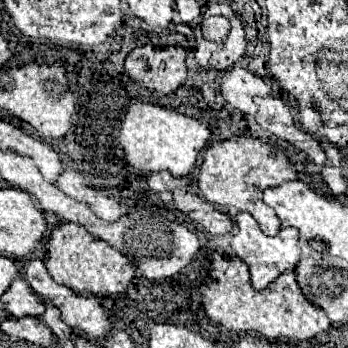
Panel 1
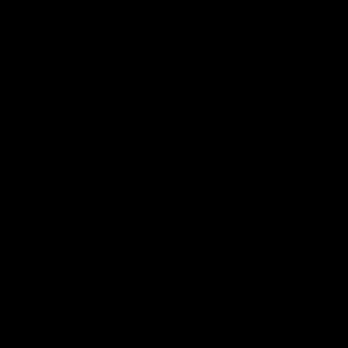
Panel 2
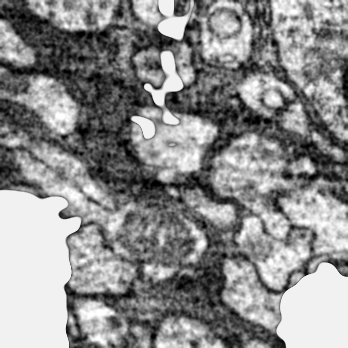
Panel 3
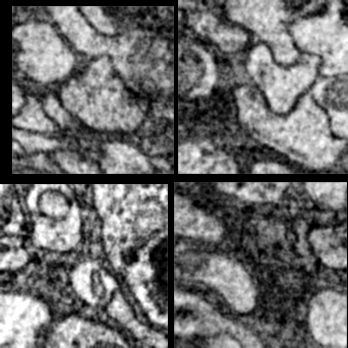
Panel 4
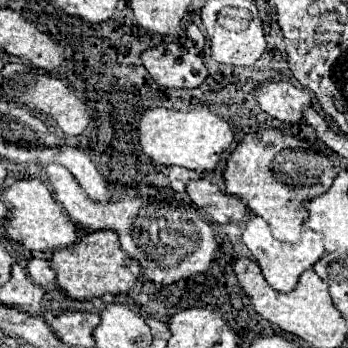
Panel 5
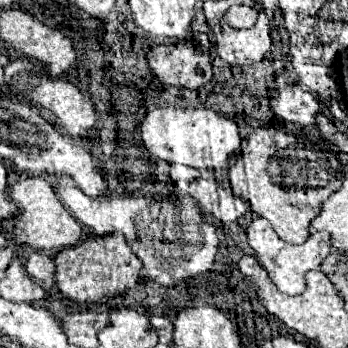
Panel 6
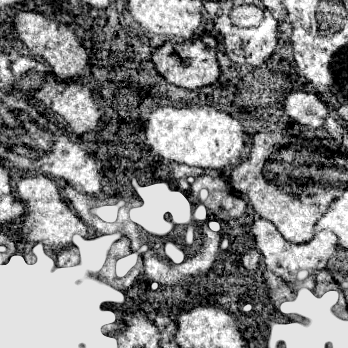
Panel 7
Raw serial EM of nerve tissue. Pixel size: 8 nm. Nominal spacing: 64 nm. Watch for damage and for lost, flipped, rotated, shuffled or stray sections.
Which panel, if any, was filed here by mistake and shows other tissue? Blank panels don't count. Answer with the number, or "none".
none

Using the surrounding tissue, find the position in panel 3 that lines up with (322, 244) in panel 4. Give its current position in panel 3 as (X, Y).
(151, 65)

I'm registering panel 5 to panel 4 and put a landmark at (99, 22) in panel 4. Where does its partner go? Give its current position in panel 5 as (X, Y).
(94, 190)

